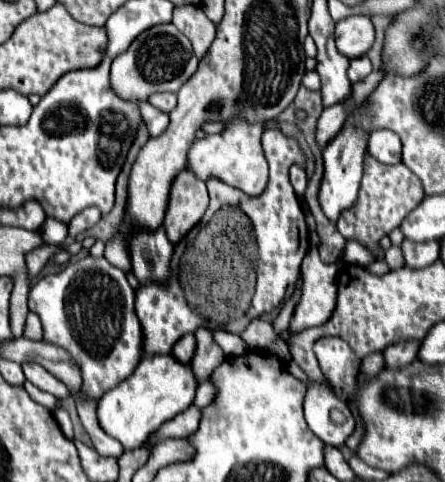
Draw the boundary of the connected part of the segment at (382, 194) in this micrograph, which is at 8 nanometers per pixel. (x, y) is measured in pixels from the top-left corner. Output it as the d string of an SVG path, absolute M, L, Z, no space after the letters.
M368 155L368 157L364 157L364 177L362 177L358 203L356 203L356 207L342 213L342 217L338 219L338 231L342 233L344 239L358 241L376 259L384 259L384 251L380 249L378 241L384 235L388 235L394 227L398 227L404 221L404 217L422 199L424 199L422 183L416 179L416 175L412 171L408 171L408 167L404 167L402 163L384 165Z

